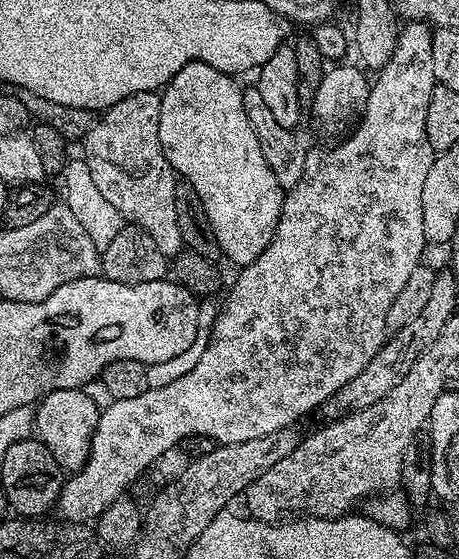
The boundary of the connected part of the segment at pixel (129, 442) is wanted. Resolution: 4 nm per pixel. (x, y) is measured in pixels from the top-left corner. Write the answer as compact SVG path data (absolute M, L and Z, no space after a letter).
M408 21L399 31L397 48L393 48L393 57L389 59L389 64L385 64L385 68L378 71L376 78L379 79L371 82L367 107L363 117L350 131L351 138L345 139L340 146L333 147L324 158L318 158L313 152L307 154L301 180L297 180L297 184L283 199L283 211L277 228L273 232L273 240L267 245L265 252L257 256L255 262L238 271L239 275L236 276L235 283L232 284L231 291L228 292L227 299L224 300L223 307L220 308L219 315L211 326L211 339L208 340L207 347L200 352L195 367L185 371L184 374L177 375L172 382L167 382L164 386L152 385L133 399L111 400L107 402L108 406L104 405L100 409L87 463L64 481L63 490L59 494L57 511L59 510L60 519L84 524L99 519L105 512L105 508L109 508L109 504L113 504L130 491L127 489L146 472L147 466L153 465L162 454L169 453L174 446L176 449L185 436L200 434L209 436L216 444L226 444L257 440L261 436L269 436L269 432L277 432L286 426L295 426L298 418L305 417L310 410L318 411L323 403L329 400L329 396L345 388L345 384L349 384L349 380L353 380L353 376L357 376L357 372L361 372L361 368L365 368L365 364L369 364L369 360L377 356L388 333L389 308L393 300L397 300L397 292L405 288L413 268L417 268L424 261L423 246L428 245L425 224L421 220L421 191L425 189L425 176L429 176L429 168L437 157L425 132L425 115L429 112L429 96L433 96L437 85L433 70L432 33L432 27L426 21Z

